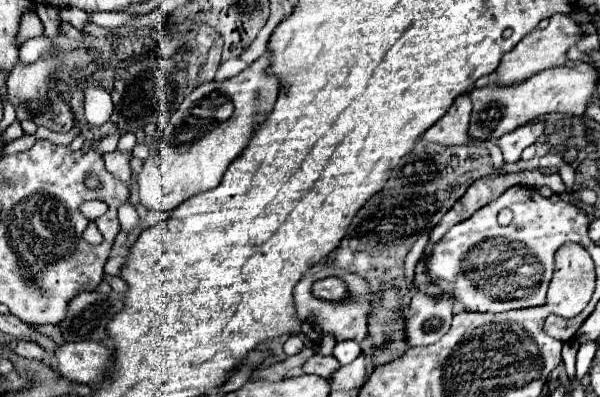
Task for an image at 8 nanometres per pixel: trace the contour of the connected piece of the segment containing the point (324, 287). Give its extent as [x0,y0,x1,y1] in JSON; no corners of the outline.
[314,279,348,301]

